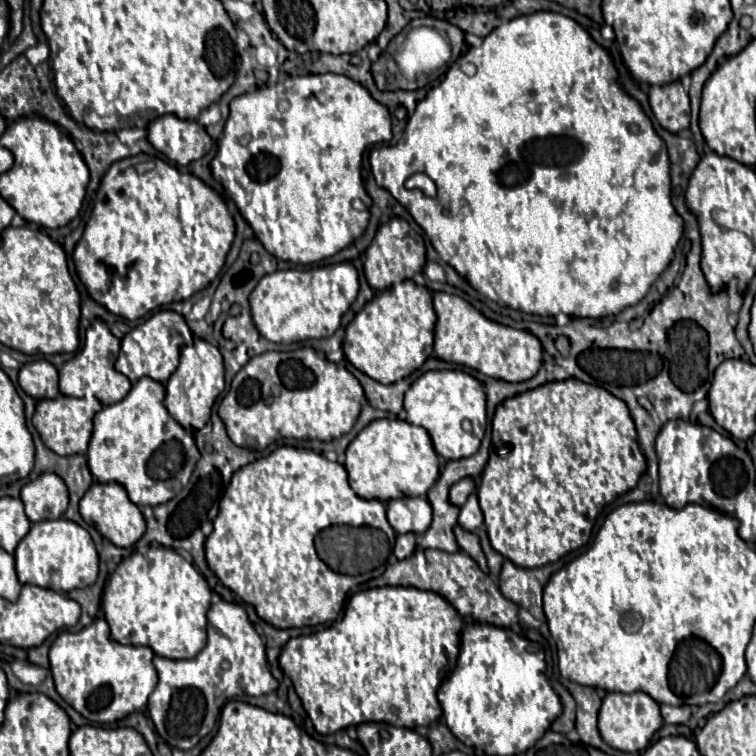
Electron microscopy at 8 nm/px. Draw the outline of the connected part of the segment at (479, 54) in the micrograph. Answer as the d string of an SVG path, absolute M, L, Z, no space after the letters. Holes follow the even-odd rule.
M534 12L512 18L506 24L494 28L484 38L482 46L470 48L464 56L460 56L448 68L446 78L436 88L432 88L422 102L418 102L416 112L408 120L402 138L394 146L372 150L370 166L376 184L386 188L412 214L412 218L426 232L444 262L454 266L460 276L464 274L472 288L486 298L528 314L556 316L564 312L568 316L602 318L638 304L674 258L676 246L684 234L684 220L670 200L670 164L664 140L656 134L638 100L626 94L626 90L618 82L618 70L610 52L604 46L596 44L578 22L558 12ZM464 62L472 62L476 66L474 76L466 76L460 70L460 64ZM414 172L424 172L434 180L438 188L436 198L426 198L420 190L408 190L404 186L406 178Z

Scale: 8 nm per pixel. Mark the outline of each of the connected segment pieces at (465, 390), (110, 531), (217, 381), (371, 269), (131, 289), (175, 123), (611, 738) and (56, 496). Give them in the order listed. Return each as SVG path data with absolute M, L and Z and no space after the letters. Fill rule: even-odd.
M430 370L430 372L424 372L408 388L406 398L404 398L404 410L408 412L406 420L410 424L416 424L416 426L422 426L428 430L436 452L440 456L444 456L446 460L458 460L458 458L468 458L468 456L476 454L476 450L482 442L484 430L486 430L486 400L484 400L482 384L474 376L470 376L468 372L462 372L462 370Z
M94 482L80 500L80 514L90 526L94 526L102 536L106 536L110 542L114 542L120 548L132 546L146 530L140 508L130 502L126 488L118 482L106 482L106 484Z
M196 338L192 344L184 346L180 354L180 362L176 372L166 382L166 410L186 428L200 430L212 412L214 400L224 390L224 360L220 356L220 350L200 338ZM196 348L196 350L194 350Z
M392 218L390 222L382 224L372 240L372 244L366 250L366 262L364 262L364 274L368 284L374 290L386 290L396 282L412 278L416 272L422 272L426 264L426 248L422 234L404 218Z
M138 154L138 156L130 156L130 158L124 158L124 160L118 160L104 174L104 178L100 182L100 188L98 188L98 196L96 196L96 204L94 204L92 216L90 216L86 228L84 228L84 234L82 234L80 242L76 244L74 262L76 262L76 270L78 270L80 280L84 282L84 286L90 292L90 296L98 304L106 306L116 316L122 316L126 320L136 320L136 318L146 316L148 312L152 312L158 306L164 306L164 304L170 304L170 302L178 302L178 300L188 300L194 292L204 290L218 276L220 268L224 266L226 254L228 254L228 250L232 246L232 240L234 240L234 218L230 216L224 198L214 188L210 188L208 184L204 184L194 174L180 172L176 166L172 166L170 162L166 162L166 160L158 158L158 156Z
M174 114L150 122L148 140L171 163L179 166L200 160L212 148L212 138L204 126L196 120L182 120Z
M610 692L600 708L598 714L598 730L602 738L616 750L624 752L640 752L646 750L654 732L662 726L662 716L658 702L650 698L646 692L632 692L632 694L620 694Z
M46 472L28 482L22 488L20 498L26 506L26 516L30 522L54 520L68 508L68 486L60 480L60 476Z

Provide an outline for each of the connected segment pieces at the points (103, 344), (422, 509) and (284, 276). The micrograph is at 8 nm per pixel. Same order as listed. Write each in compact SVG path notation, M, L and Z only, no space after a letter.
M100 318L94 320L92 326L86 330L84 346L70 360L66 360L62 364L62 368L60 368L60 392L66 394L66 396L92 394L104 406L122 400L128 394L132 384L124 374L116 372L116 368L114 368L118 352L120 352L120 340L108 330L104 320L100 320Z
M426 496L416 498L398 498L386 504L388 522L398 534L416 532L422 534L432 522L432 506L428 504Z
M350 262L278 270L264 276L250 294L252 320L270 342L290 344L310 338L328 338L340 326L342 314L358 294L358 272Z

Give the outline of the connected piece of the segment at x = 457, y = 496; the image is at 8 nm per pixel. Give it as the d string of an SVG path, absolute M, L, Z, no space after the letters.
M464 478L460 482L456 482L452 488L450 488L450 502L454 506L462 506L466 502L466 498L470 496L470 492L474 490L474 480L472 478Z

